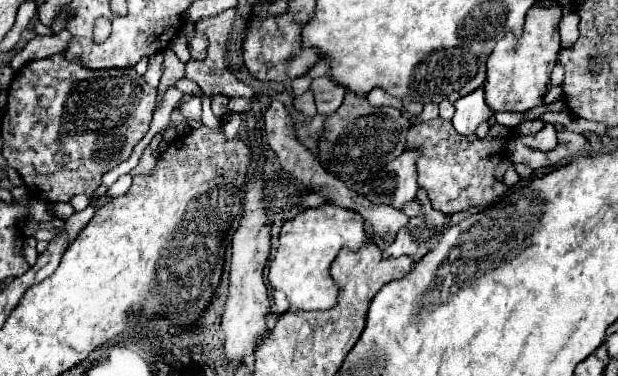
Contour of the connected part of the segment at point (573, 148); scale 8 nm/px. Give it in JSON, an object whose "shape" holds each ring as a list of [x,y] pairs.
{"shape":[[[561,130],[561,132],[557,132],[557,146],[546,155],[555,165],[564,158],[571,158],[571,156],[577,156],[583,152],[589,152],[589,142],[585,140],[585,136]]]}

